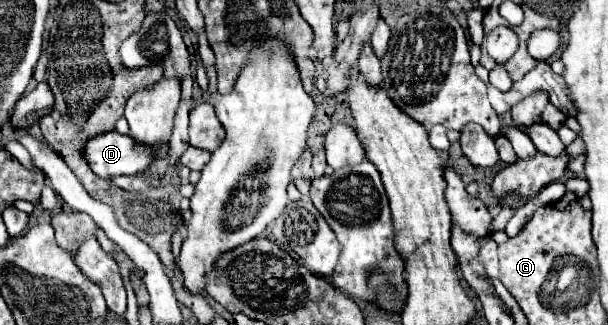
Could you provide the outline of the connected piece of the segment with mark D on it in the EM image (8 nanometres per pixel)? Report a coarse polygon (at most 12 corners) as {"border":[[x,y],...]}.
{"border":[[94,136],[84,146],[102,178],[144,172],[154,152],[130,136]]}

